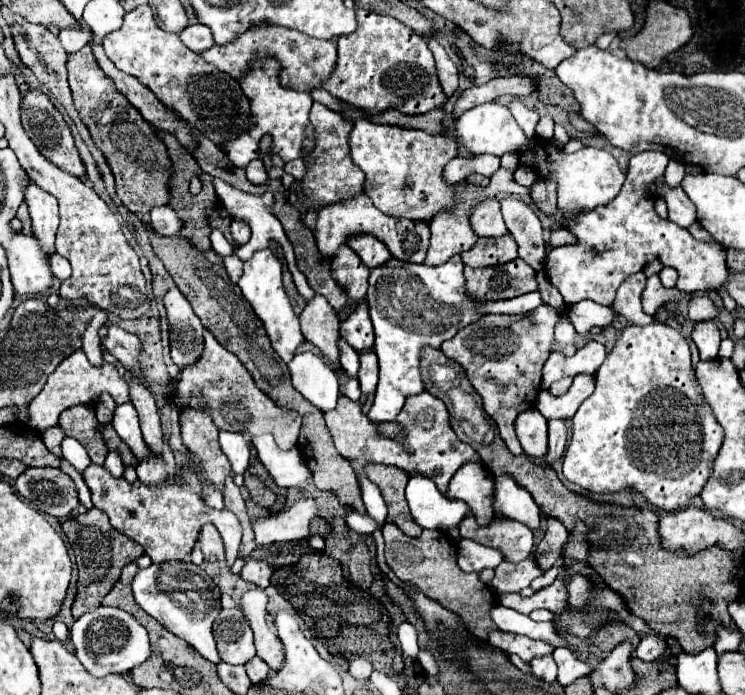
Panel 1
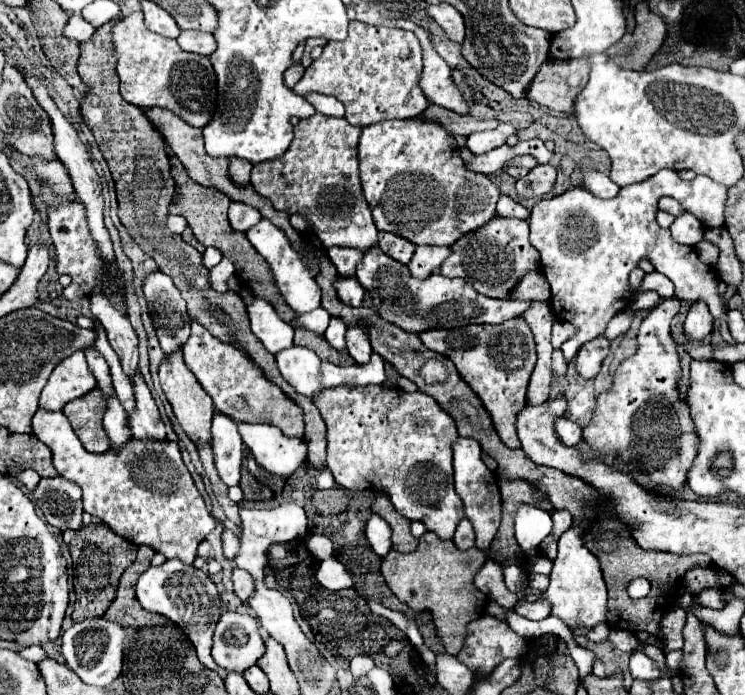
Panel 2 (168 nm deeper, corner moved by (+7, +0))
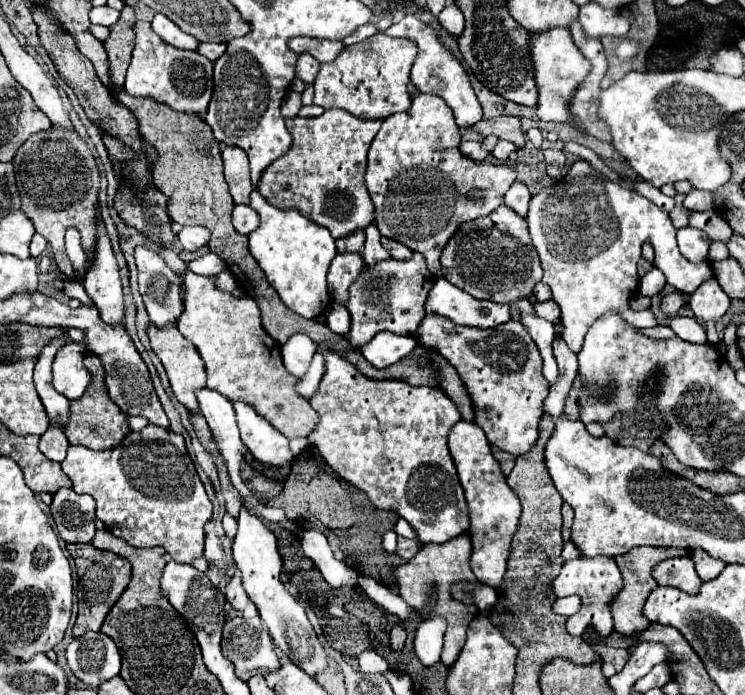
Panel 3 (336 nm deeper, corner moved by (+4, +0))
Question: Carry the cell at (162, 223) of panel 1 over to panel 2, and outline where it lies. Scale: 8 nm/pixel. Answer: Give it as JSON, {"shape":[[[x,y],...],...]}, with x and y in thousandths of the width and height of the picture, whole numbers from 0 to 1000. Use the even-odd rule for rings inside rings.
{"shape":[[[226,311],[226,331],[231,337],[244,337],[250,331],[250,325],[252,325],[252,319],[247,311]]]}

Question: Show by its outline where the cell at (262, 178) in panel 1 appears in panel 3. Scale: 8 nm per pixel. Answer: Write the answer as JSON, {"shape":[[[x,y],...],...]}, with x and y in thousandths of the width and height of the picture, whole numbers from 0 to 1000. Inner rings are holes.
{"shape":[[[302,210],[299,239],[302,239],[302,259],[307,265],[315,294],[334,294],[334,279],[340,273],[340,265],[334,256],[332,222],[323,213]]]}

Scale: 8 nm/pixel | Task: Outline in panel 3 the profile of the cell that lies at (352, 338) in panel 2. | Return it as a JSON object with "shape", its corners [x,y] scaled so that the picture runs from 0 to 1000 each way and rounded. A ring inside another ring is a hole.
{"shape":[[[562,363],[549,374],[514,374],[503,383],[490,383],[487,394],[482,394],[479,406],[471,412],[471,429],[466,435],[466,446],[471,452],[471,475],[466,483],[468,495],[477,504],[485,504],[511,475],[557,483],[565,460],[570,458],[568,437],[581,409],[584,397],[573,388],[568,365]]]}

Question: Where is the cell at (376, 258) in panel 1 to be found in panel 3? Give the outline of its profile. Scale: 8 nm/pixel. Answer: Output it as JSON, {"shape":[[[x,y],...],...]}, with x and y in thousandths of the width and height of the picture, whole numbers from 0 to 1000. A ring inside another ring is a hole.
{"shape":[[[444,155],[426,170],[399,167],[383,178],[393,196],[393,210],[350,247],[348,279],[369,299],[399,299],[409,314],[436,325],[450,345],[490,331],[501,319],[501,291],[490,271],[490,233],[511,173],[482,173],[463,158]]]}

